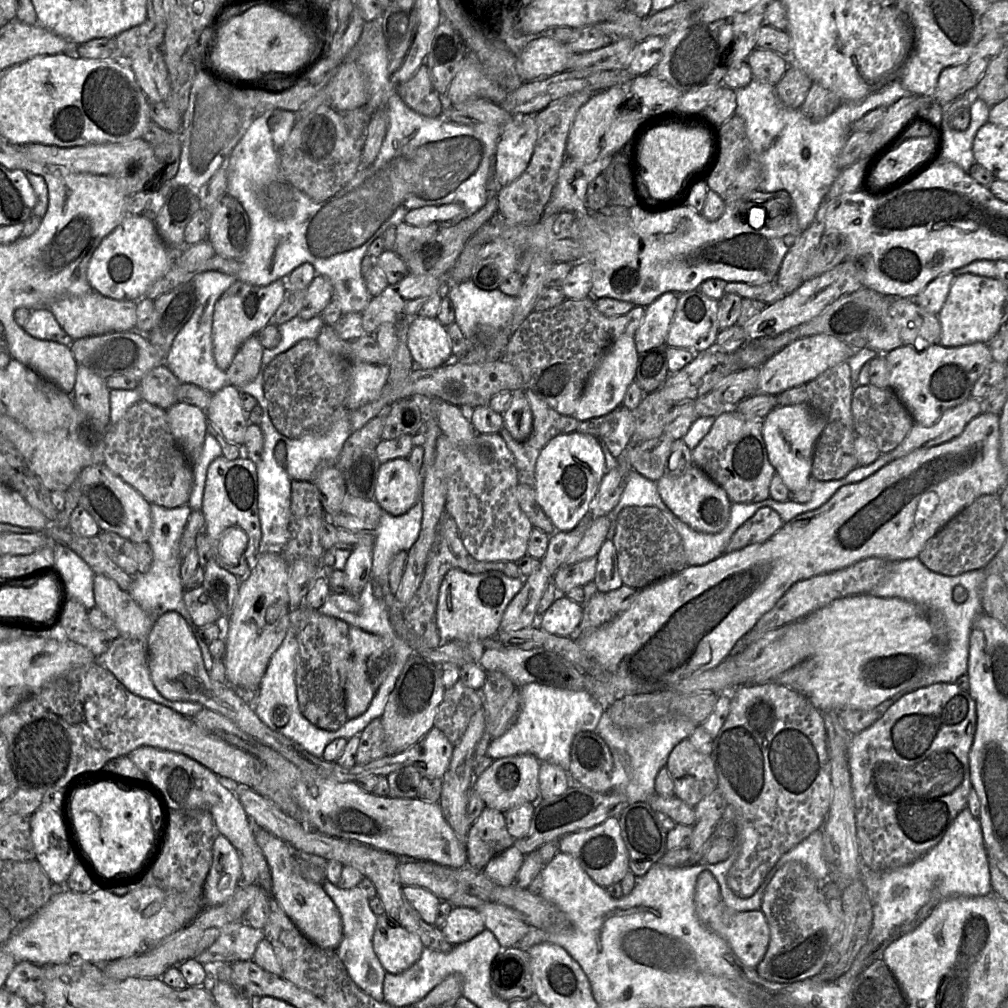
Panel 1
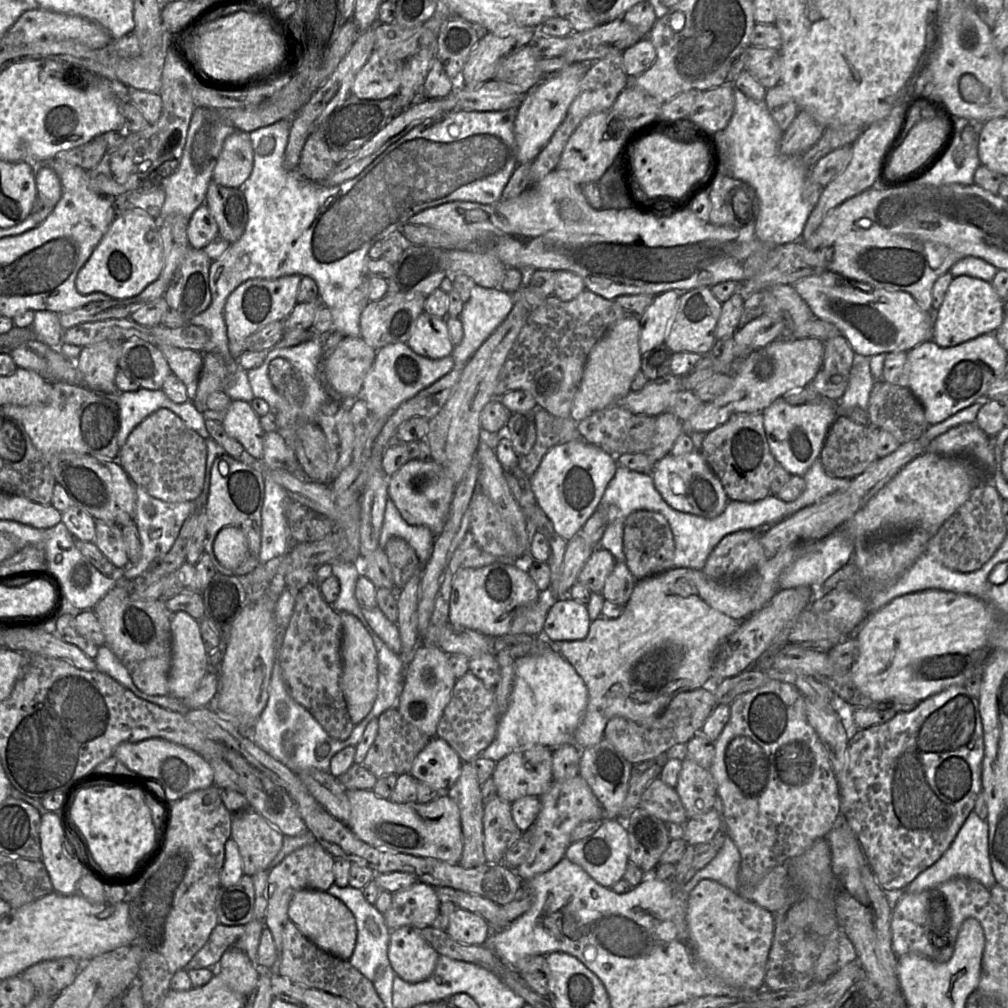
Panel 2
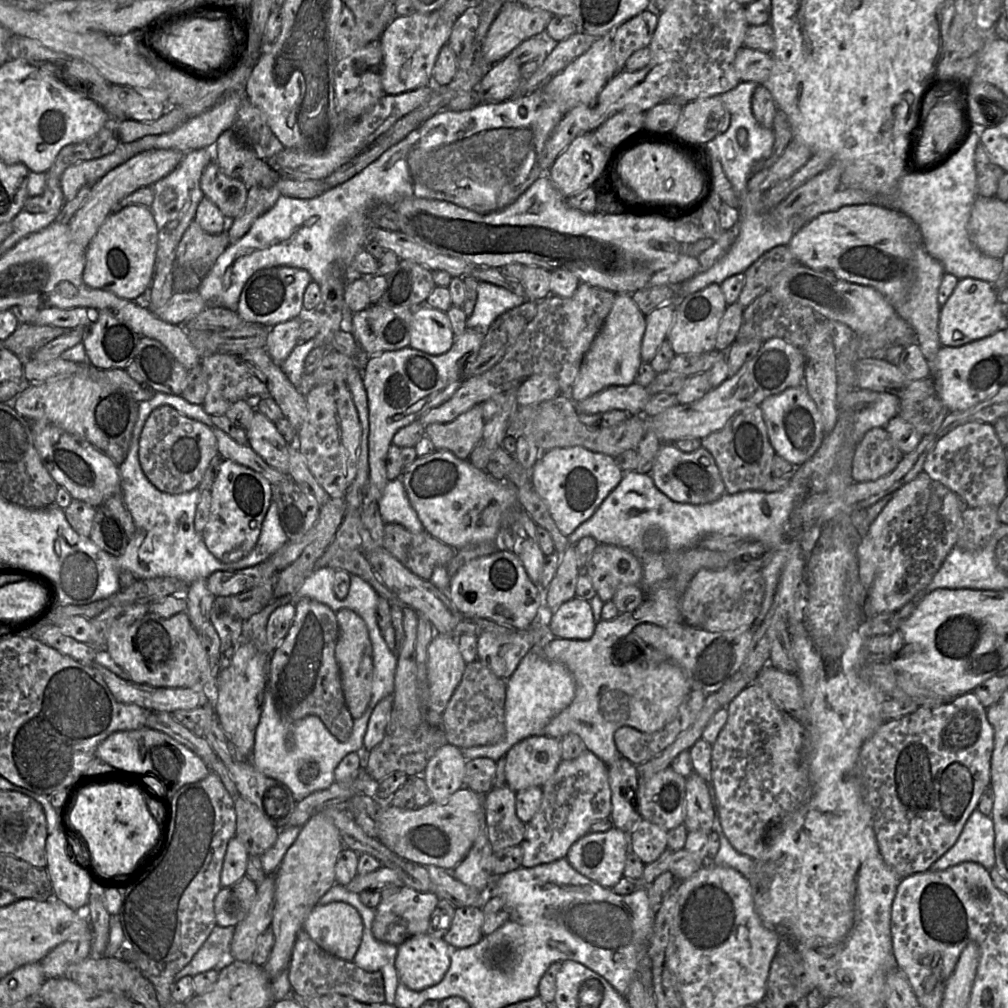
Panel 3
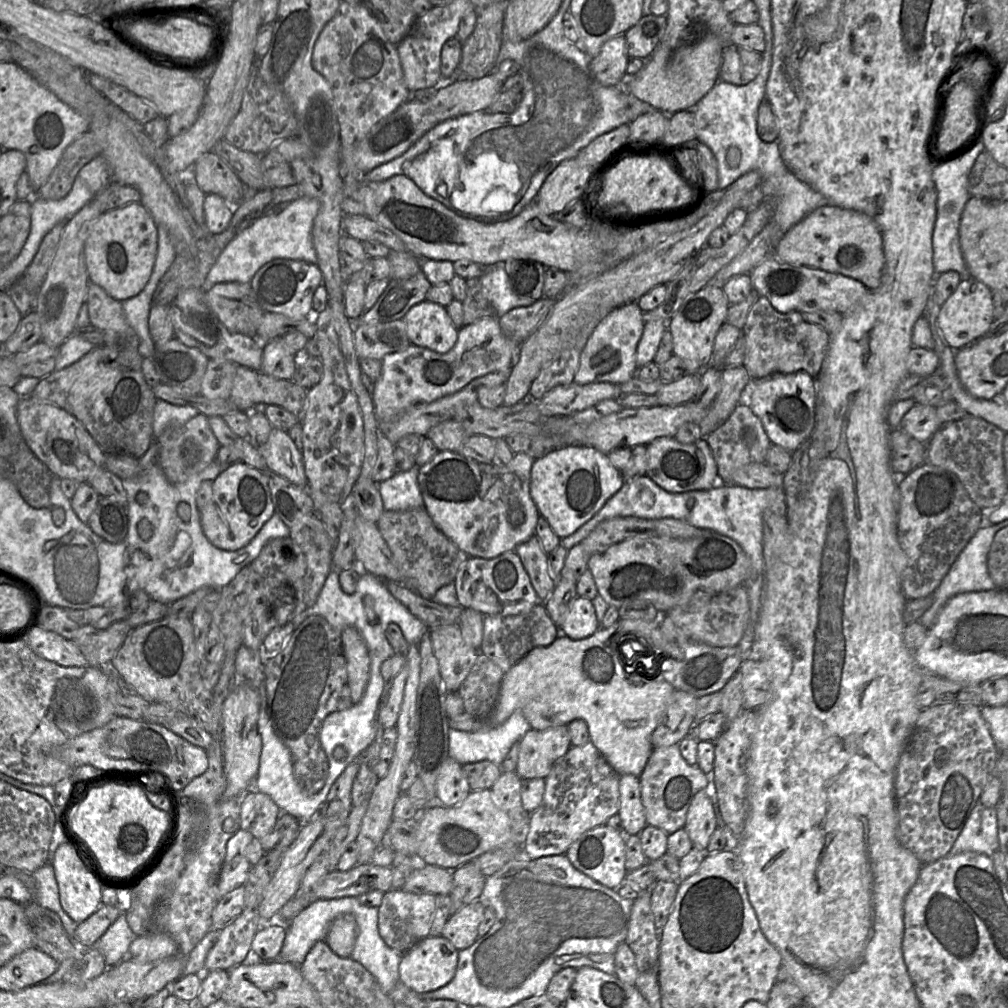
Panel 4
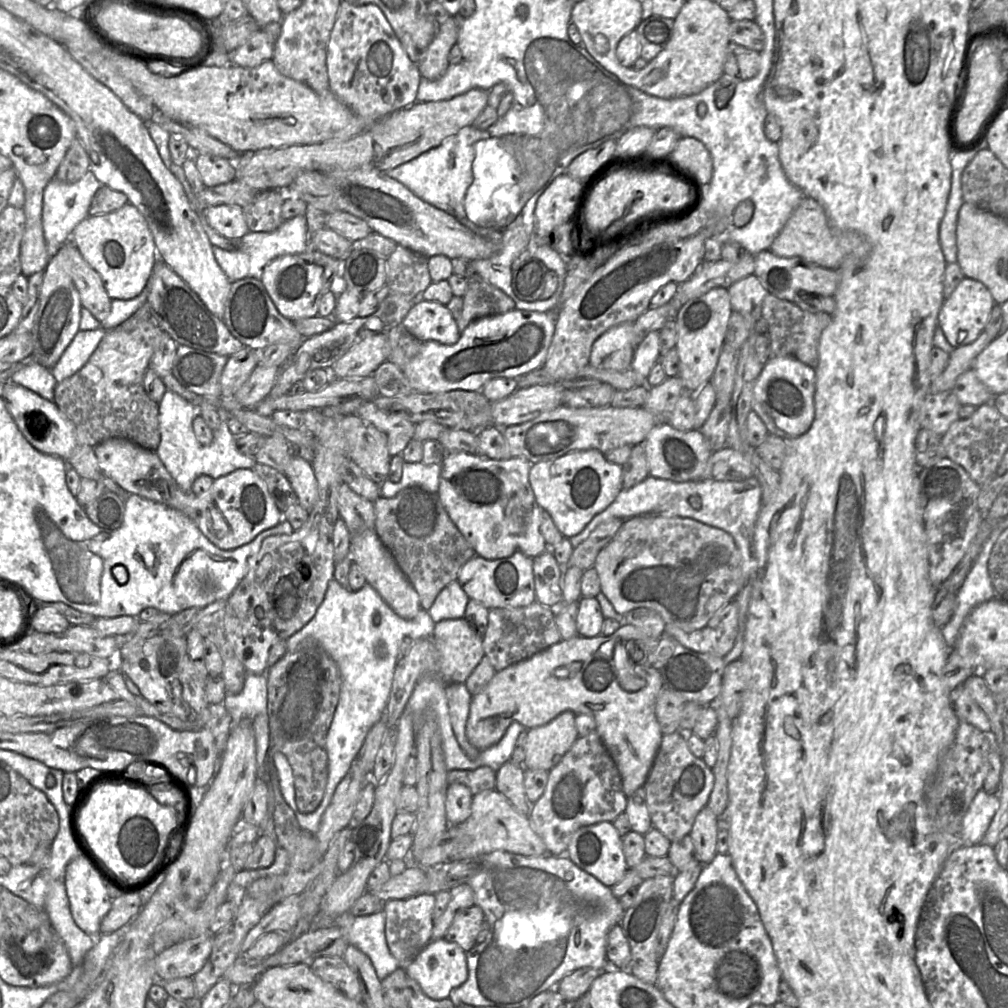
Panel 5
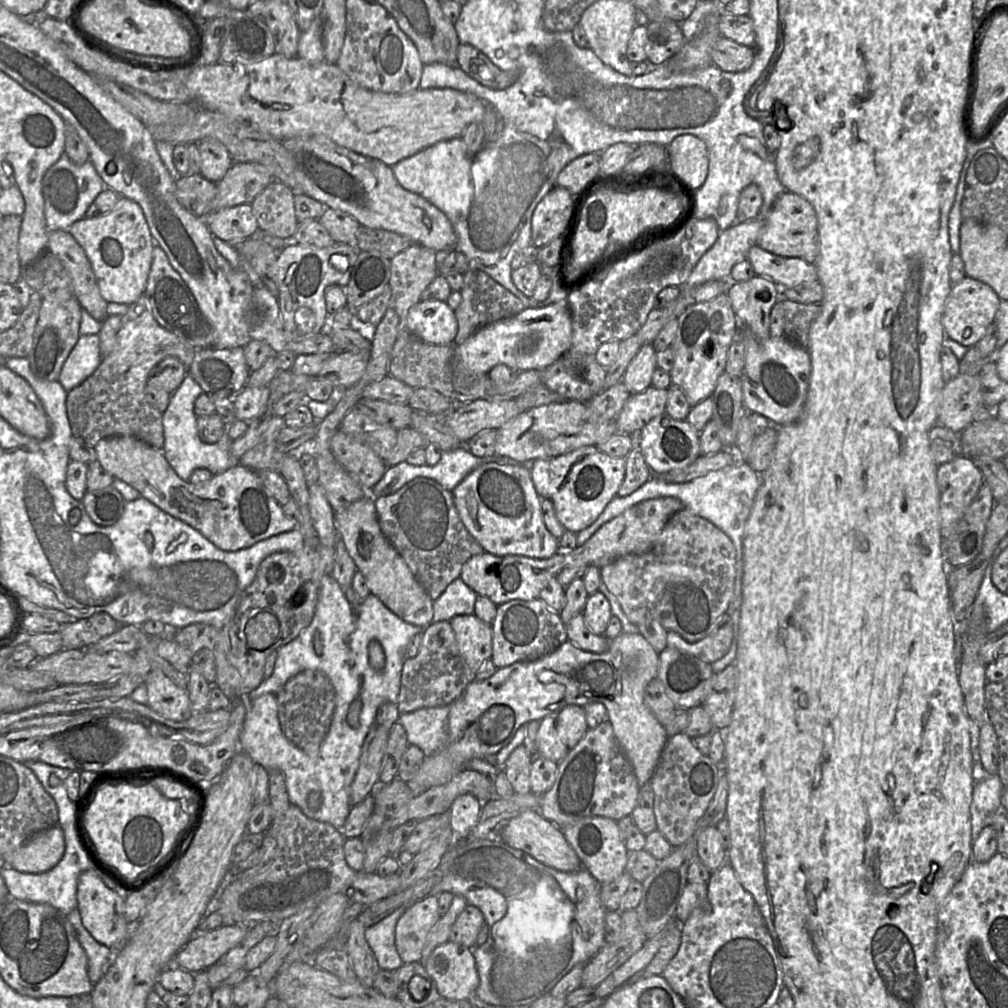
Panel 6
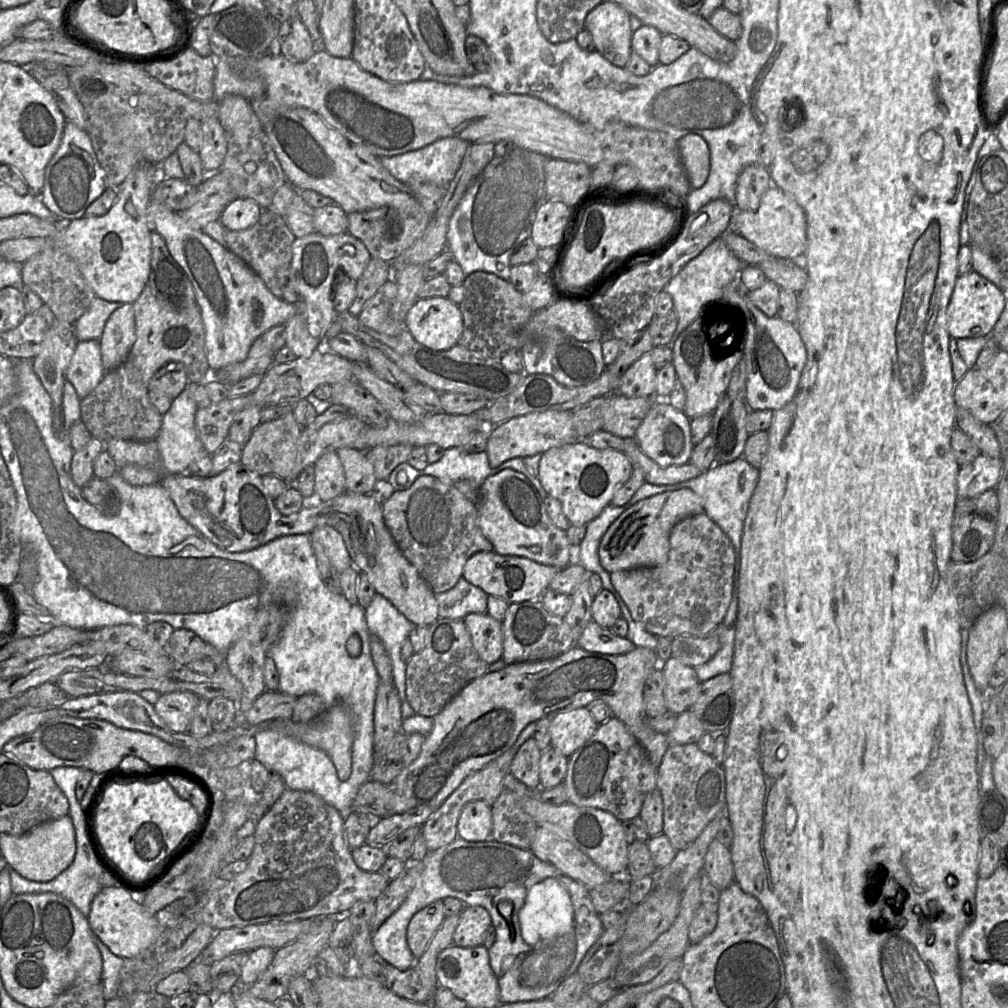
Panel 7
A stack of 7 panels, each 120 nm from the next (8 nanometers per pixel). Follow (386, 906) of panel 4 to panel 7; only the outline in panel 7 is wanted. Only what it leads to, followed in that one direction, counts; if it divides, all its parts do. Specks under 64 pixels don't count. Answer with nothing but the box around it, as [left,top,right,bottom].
[407,901,446,960]

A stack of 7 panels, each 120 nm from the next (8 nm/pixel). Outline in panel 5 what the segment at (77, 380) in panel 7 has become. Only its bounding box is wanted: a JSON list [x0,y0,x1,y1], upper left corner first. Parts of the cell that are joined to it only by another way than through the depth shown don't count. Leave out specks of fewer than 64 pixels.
[50,327,105,383]

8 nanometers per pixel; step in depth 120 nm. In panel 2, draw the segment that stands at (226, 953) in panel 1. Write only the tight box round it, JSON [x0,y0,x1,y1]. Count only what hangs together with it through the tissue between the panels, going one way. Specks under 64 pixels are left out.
[185,923,244,972]

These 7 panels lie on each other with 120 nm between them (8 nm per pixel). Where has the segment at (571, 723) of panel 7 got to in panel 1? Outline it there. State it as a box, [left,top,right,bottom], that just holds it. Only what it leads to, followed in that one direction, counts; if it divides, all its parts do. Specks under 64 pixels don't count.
[472,755,541,812]

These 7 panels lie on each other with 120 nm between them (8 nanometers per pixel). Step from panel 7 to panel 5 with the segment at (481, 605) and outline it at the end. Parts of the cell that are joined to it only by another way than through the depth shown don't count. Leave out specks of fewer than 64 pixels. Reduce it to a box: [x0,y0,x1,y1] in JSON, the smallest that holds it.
[428,580,469,624]

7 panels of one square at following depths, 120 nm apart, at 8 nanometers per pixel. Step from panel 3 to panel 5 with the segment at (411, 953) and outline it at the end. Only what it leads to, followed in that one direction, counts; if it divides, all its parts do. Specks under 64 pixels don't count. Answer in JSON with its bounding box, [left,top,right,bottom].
[401,938,468,999]

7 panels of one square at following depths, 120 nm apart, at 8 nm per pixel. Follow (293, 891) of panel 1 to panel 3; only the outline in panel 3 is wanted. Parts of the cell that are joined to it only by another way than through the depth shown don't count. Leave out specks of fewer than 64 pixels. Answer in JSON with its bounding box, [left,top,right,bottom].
[303,902,363,961]

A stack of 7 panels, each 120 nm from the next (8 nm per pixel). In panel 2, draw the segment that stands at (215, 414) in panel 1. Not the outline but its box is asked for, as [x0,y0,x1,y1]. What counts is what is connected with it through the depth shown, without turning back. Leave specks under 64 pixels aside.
[221,400,263,459]

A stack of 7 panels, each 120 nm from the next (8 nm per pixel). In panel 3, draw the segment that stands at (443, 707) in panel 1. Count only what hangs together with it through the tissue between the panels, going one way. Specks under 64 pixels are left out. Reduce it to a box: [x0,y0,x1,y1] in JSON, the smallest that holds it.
[442,660,506,749]

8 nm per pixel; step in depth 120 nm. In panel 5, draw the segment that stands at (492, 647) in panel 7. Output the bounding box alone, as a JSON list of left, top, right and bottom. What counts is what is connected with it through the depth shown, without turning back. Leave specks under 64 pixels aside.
[432,618,484,683]

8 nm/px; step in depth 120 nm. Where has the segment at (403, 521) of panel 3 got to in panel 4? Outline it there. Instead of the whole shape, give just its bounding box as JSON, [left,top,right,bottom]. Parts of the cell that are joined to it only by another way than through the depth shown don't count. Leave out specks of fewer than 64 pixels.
[378,467,424,511]

